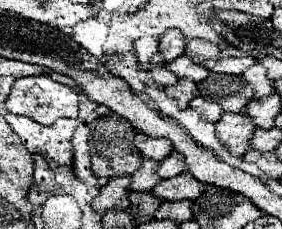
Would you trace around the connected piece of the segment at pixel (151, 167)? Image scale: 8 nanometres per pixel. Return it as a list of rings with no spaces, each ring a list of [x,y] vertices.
[[[141,159],[141,167],[139,171],[135,171],[131,175],[131,191],[151,191],[161,179],[157,177],[157,161],[153,159]]]

